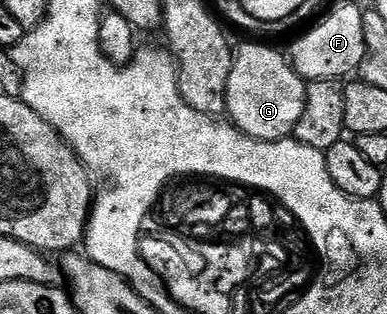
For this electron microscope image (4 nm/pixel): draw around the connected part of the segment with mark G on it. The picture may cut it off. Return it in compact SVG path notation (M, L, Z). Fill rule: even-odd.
M262 41L250 42L254 43L239 46L234 52L232 73L228 77L226 115L233 126L253 139L274 143L277 139L291 138L300 113L304 113L307 80L299 75L283 52L281 55L265 47Z

